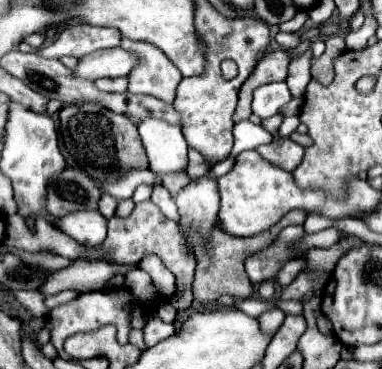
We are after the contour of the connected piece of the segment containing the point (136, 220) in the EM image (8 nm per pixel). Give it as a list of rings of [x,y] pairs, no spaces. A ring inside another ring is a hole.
[[[151,200],[135,204],[131,216],[127,216],[127,218],[119,218],[119,216],[109,218],[105,242],[97,248],[83,246],[83,250],[85,250],[83,260],[105,260],[109,264],[137,264],[137,262],[141,262],[141,258],[145,258],[145,254],[157,254],[165,262],[165,266],[173,272],[173,276],[177,280],[177,292],[175,292],[175,300],[171,304],[177,310],[191,308],[191,302],[193,302],[191,284],[193,284],[195,260],[191,254],[187,254],[185,244],[181,242],[177,222],[165,218],[161,214],[161,210]]]

